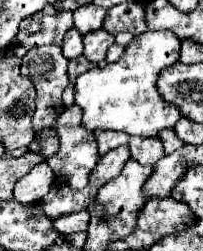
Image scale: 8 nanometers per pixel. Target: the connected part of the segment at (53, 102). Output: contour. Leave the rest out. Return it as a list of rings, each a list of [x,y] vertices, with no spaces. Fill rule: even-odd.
[[[61,46],[33,48],[23,58],[21,72],[33,80],[35,90],[37,90],[37,110],[33,114],[33,130],[35,130],[35,134],[39,134],[45,126],[53,126],[57,122],[57,116],[61,114],[61,110],[65,110],[65,106],[61,102],[61,94],[63,94],[63,90],[69,84],[69,78],[67,78],[67,62],[69,60],[63,56]]]

